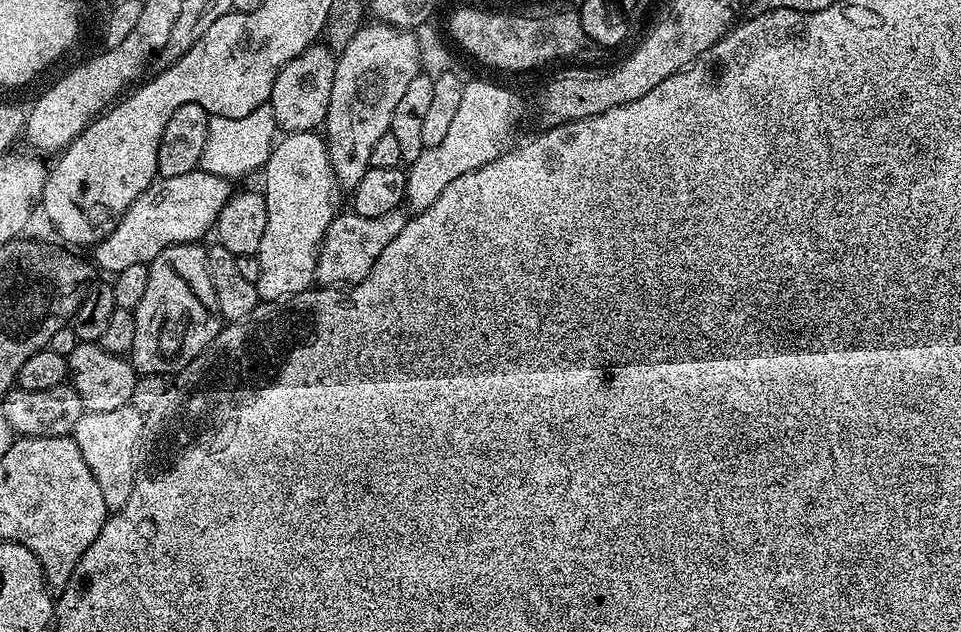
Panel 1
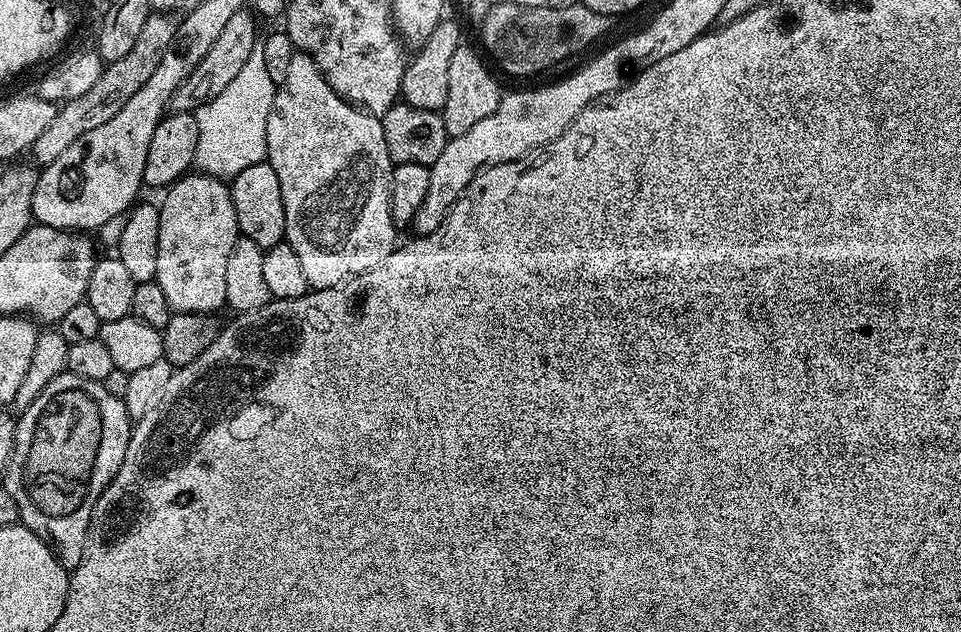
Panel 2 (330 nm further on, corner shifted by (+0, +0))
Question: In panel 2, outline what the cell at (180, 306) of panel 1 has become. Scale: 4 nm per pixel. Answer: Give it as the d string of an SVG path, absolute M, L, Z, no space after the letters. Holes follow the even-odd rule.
M196 170L180 177L171 188L163 193L164 201L159 201L160 225L158 226L158 270L155 282L162 286L166 302L177 312L215 313L215 308L223 309L226 298L226 262L238 235L232 189L217 176L206 176Z

